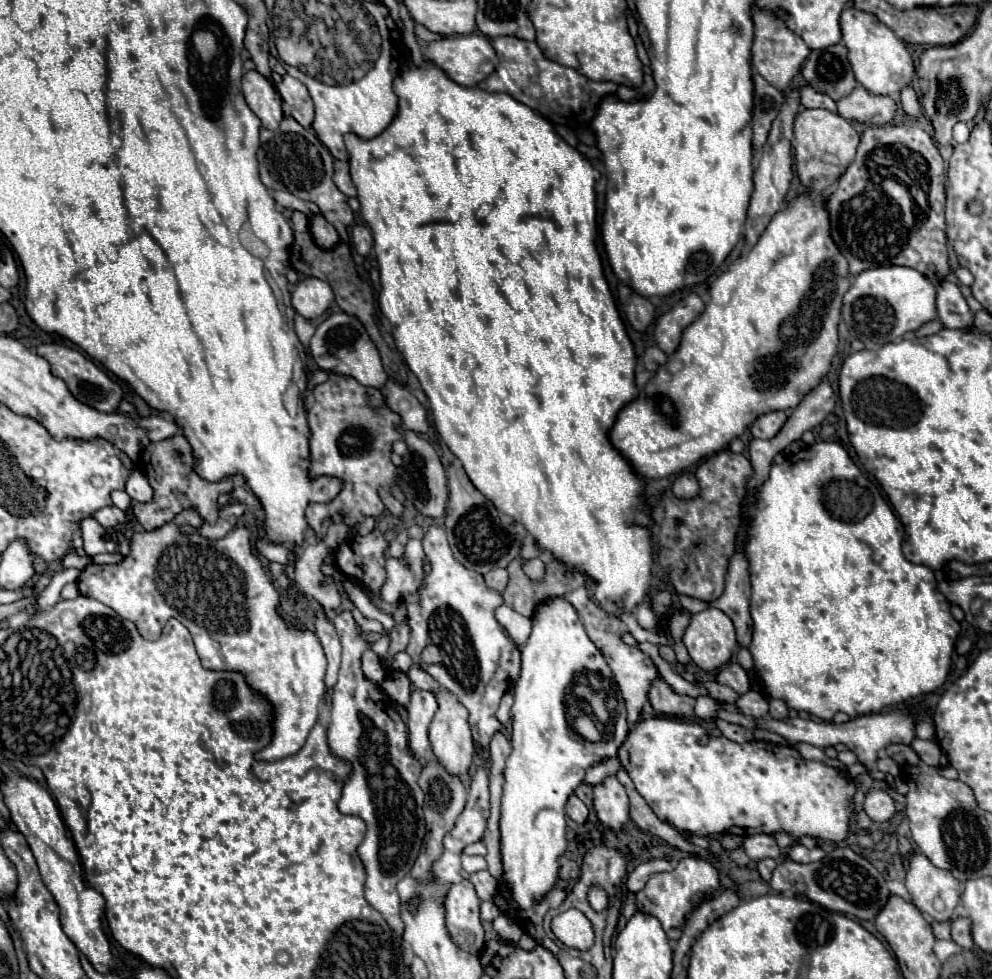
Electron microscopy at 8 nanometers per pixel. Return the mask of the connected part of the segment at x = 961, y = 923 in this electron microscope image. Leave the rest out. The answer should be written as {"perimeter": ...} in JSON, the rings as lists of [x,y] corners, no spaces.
{"perimeter":[[[954,918],[952,920],[952,940],[966,948],[966,950],[972,950],[974,948],[974,942],[972,942],[972,934],[970,934],[970,920],[968,918]]]}

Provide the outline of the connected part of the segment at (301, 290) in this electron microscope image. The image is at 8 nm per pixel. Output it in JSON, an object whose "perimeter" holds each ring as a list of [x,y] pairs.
{"perimeter":[[[304,278],[296,284],[292,292],[292,308],[304,318],[318,318],[322,316],[328,306],[332,304],[334,294],[328,282],[318,278]]]}

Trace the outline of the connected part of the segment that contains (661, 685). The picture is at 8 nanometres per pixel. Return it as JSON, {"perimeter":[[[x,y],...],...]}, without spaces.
{"perimeter":[[[658,678],[652,688],[650,688],[650,704],[654,706],[654,710],[662,712],[662,714],[694,714],[694,698],[688,696],[680,696],[676,694],[662,678]]]}

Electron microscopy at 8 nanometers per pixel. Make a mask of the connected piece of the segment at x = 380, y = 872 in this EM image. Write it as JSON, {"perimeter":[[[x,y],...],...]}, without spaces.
{"perimeter":[[[340,612],[332,618],[332,622],[334,622],[334,626],[338,626],[338,636],[340,636],[340,644],[342,644],[342,666],[340,666],[338,682],[336,682],[334,694],[332,694],[332,718],[330,718],[330,726],[328,726],[328,746],[338,758],[350,760],[352,768],[354,768],[354,774],[344,784],[338,808],[342,814],[354,814],[354,816],[360,816],[362,820],[366,820],[366,826],[368,826],[366,838],[358,848],[360,860],[364,862],[364,868],[366,868],[366,900],[384,916],[384,920],[390,924],[390,928],[394,928],[394,932],[402,938],[404,922],[400,920],[400,898],[396,892],[396,884],[398,884],[398,880],[402,880],[410,872],[410,868],[418,856],[422,836],[426,834],[426,826],[422,820],[424,796],[416,784],[418,772],[422,770],[422,766],[418,760],[414,760],[414,756],[410,756],[406,724],[400,718],[396,704],[388,696],[384,696],[382,690],[376,684],[372,684],[368,678],[364,678],[364,674],[362,674],[360,656],[364,650],[368,650],[370,644],[358,634],[352,614]]]}

